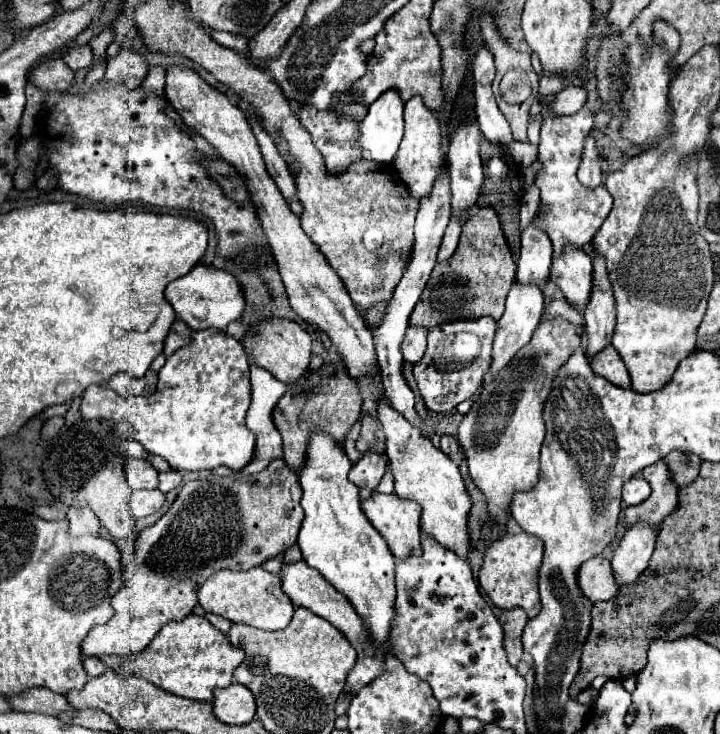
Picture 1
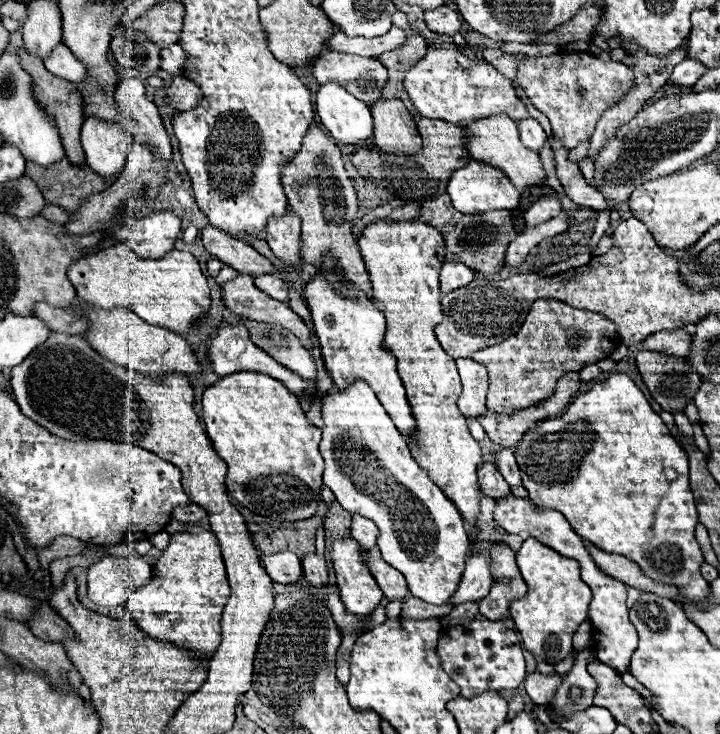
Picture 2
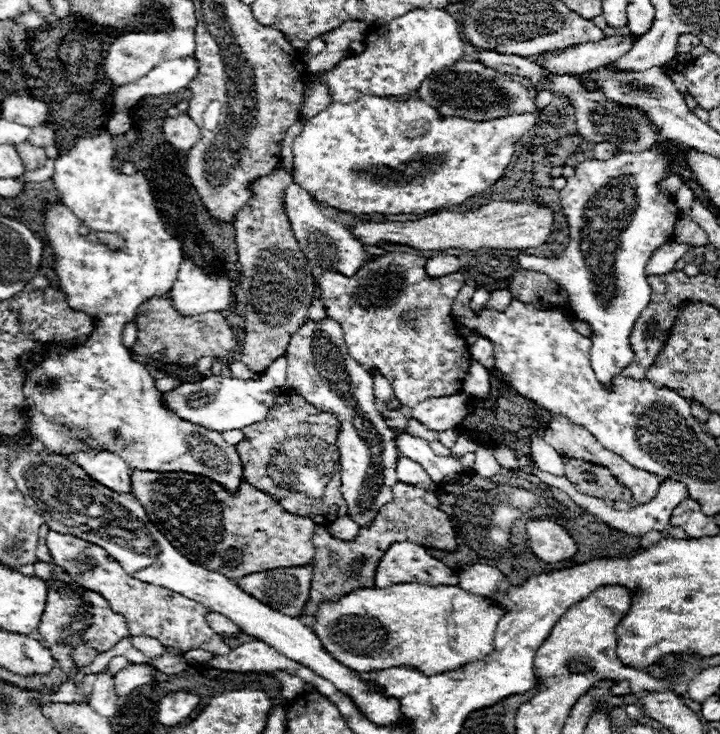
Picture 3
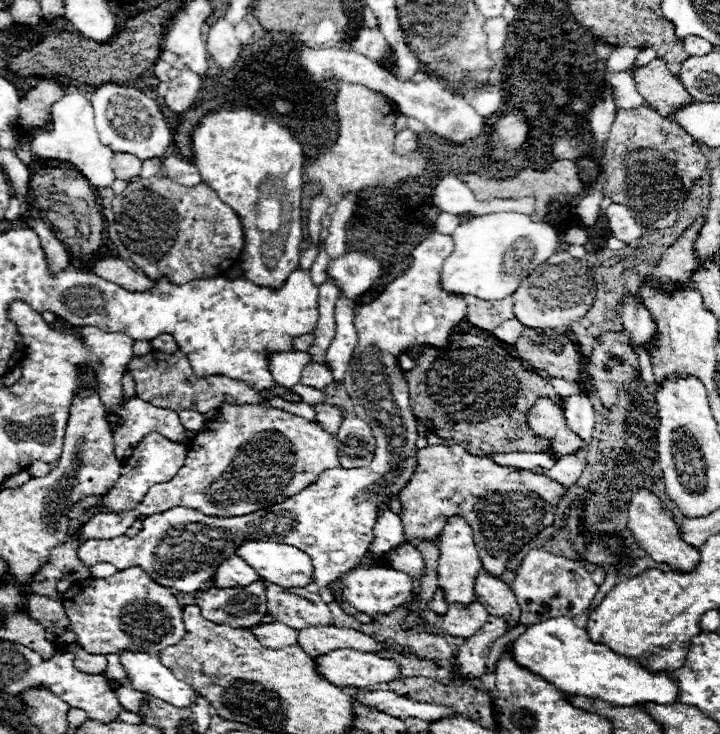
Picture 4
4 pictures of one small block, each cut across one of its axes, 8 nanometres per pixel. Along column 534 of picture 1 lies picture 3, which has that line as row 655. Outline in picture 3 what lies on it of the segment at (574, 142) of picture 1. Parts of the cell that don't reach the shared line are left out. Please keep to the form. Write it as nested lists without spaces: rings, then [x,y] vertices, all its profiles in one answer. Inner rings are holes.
[[[54,530],[46,536],[46,546],[54,558],[54,564],[62,566],[70,576],[76,576],[78,584],[84,584],[84,588],[92,588],[94,592],[100,592],[110,604],[110,608],[118,614],[122,614],[128,622],[128,636],[148,636],[156,638],[164,648],[180,648],[182,654],[194,648],[208,650],[216,656],[224,656],[232,648],[216,634],[206,622],[206,614],[210,608],[202,606],[196,600],[190,600],[174,590],[146,584],[142,580],[132,578],[122,570],[118,560],[108,556],[104,548],[80,540],[70,534],[58,534]]]

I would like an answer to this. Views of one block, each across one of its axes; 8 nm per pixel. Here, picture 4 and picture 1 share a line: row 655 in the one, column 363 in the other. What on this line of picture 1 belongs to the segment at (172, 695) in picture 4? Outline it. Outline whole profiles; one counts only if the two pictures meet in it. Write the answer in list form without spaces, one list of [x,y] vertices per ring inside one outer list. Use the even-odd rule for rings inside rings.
[[[386,90],[370,104],[360,124],[358,144],[362,158],[374,162],[392,162],[404,134],[404,100],[398,90]]]

